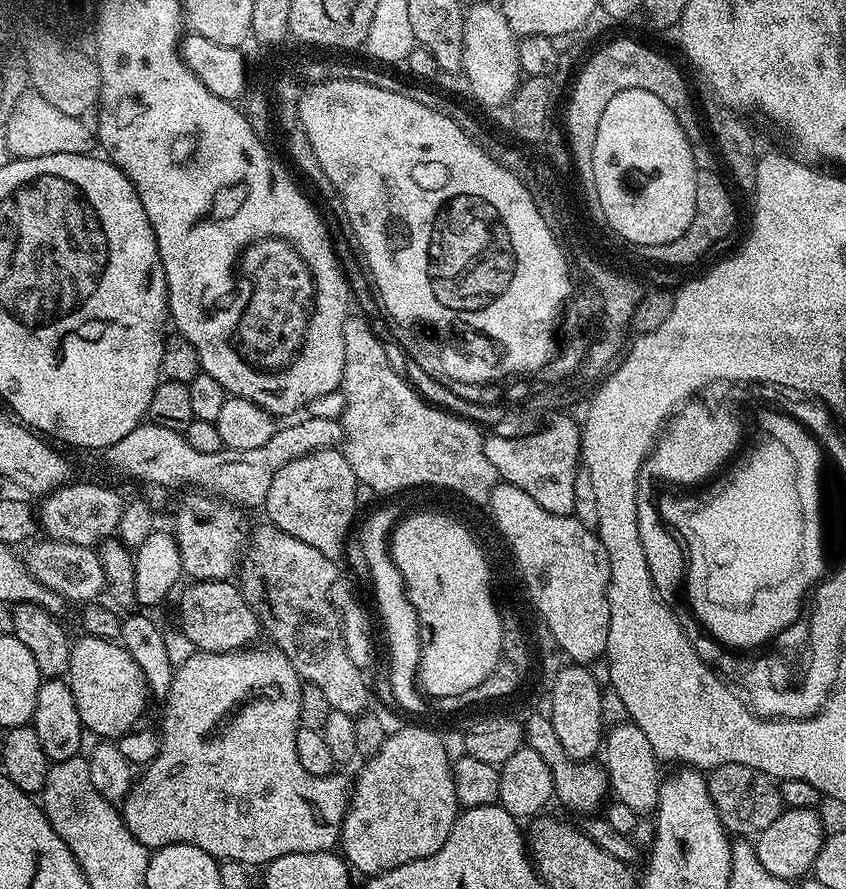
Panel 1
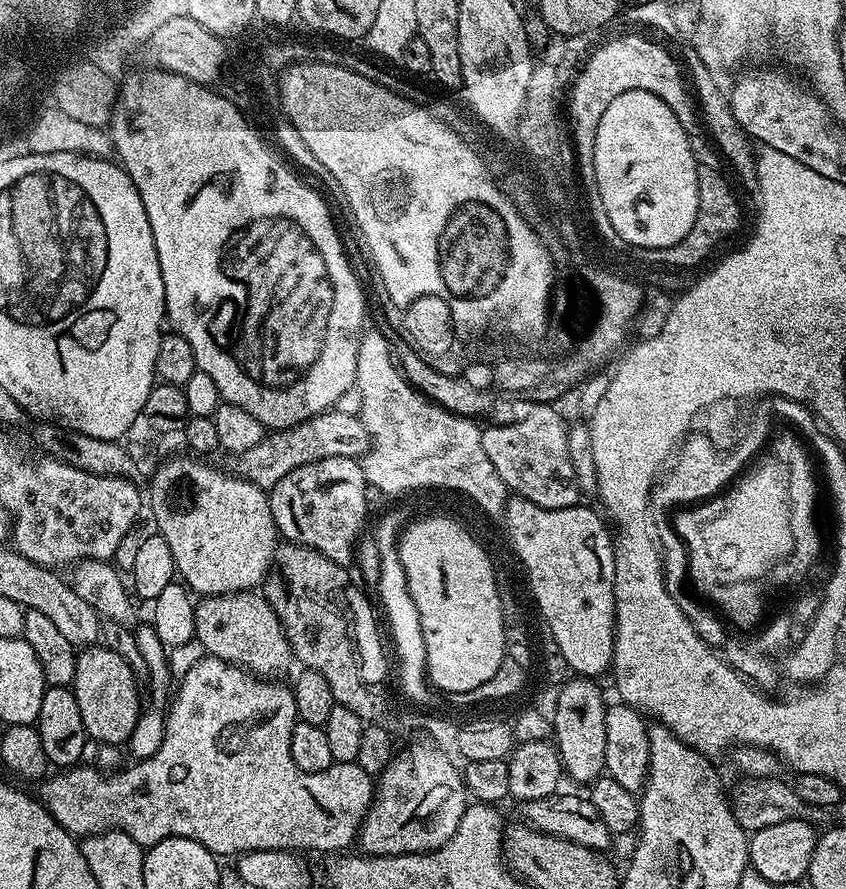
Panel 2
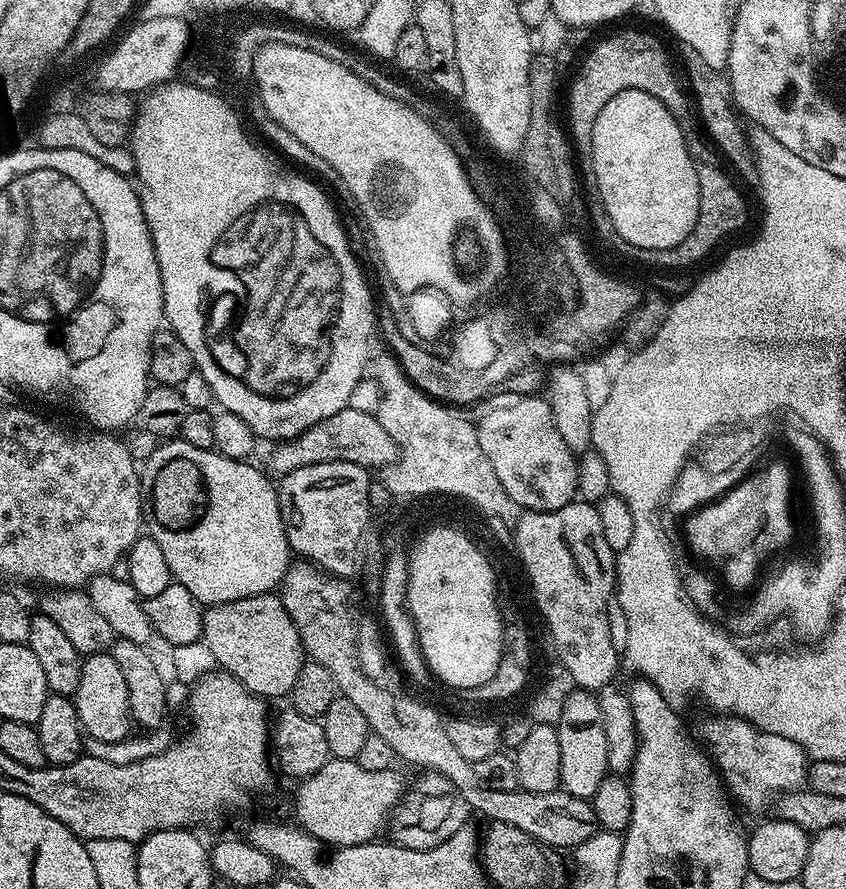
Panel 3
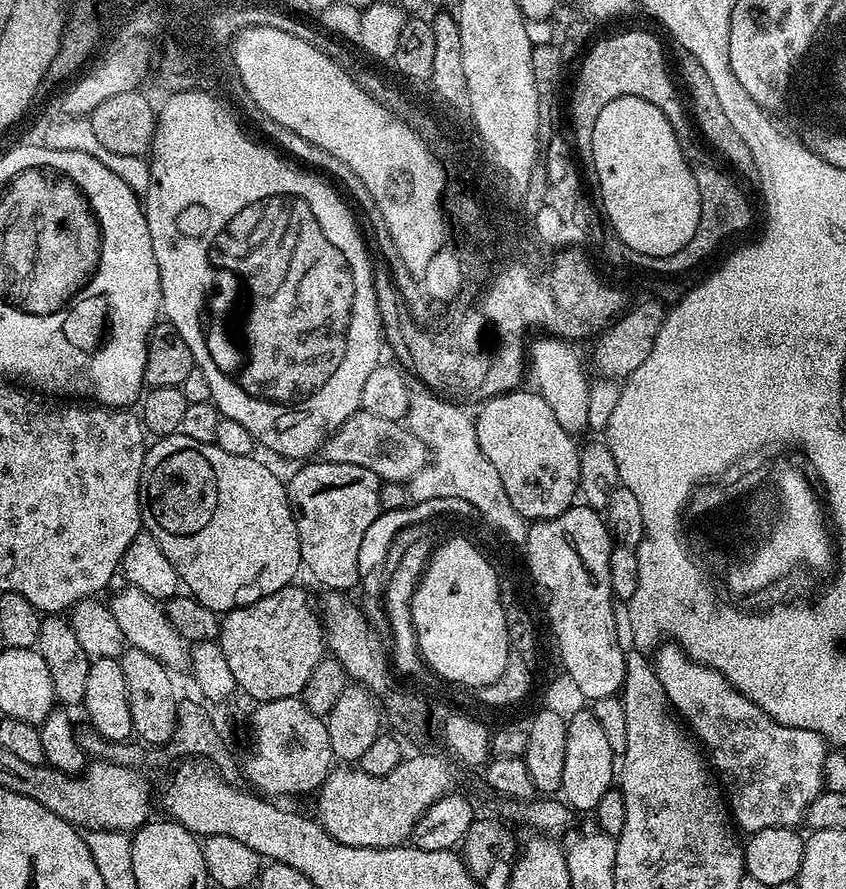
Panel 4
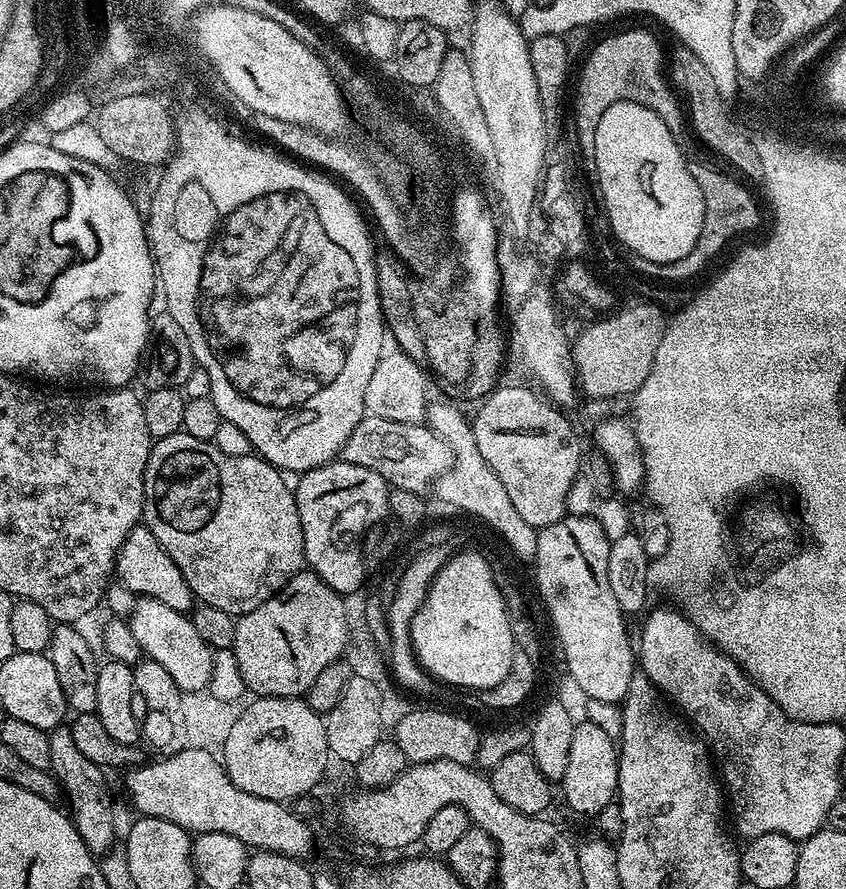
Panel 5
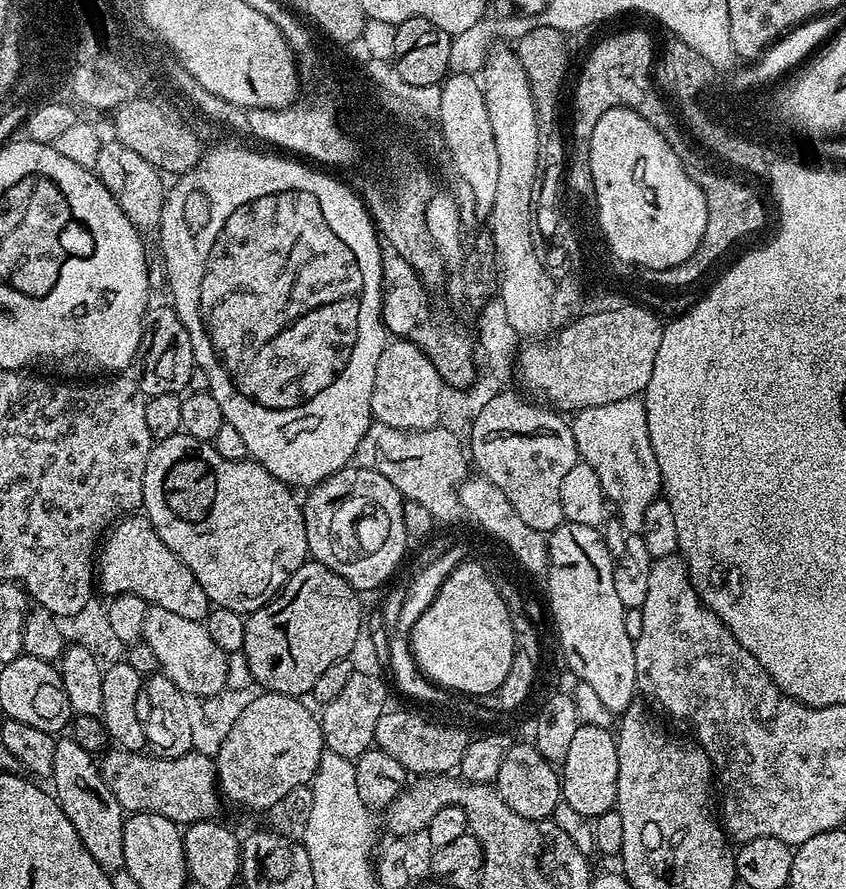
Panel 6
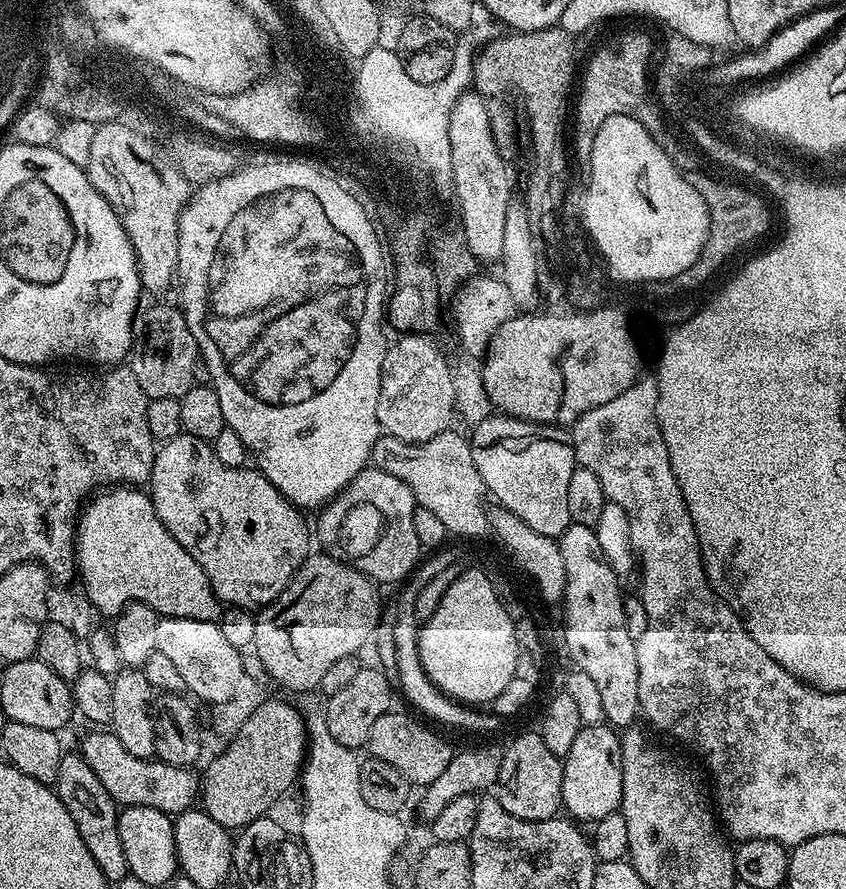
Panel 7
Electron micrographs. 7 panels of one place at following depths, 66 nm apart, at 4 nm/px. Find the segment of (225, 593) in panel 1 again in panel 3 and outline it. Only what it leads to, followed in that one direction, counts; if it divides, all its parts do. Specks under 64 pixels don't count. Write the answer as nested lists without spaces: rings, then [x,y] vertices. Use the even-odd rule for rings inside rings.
[[[263,592],[250,598],[238,598],[238,602],[226,602],[205,607],[202,641],[210,648],[217,665],[225,673],[240,680],[246,690],[261,698],[287,697],[306,661],[304,643],[300,640],[298,630],[286,610],[284,601],[279,595],[272,592]]]

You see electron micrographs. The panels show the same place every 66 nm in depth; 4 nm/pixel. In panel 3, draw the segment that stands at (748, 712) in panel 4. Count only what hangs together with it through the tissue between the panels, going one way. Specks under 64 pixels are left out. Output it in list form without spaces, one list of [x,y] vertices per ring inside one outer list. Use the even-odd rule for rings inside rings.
[[[716,714],[713,717],[713,720],[704,724],[704,736],[709,744],[707,747],[725,789],[741,809],[764,808],[768,799],[770,804],[777,794],[799,789],[807,781],[810,760],[798,742],[790,742],[790,738],[782,738],[782,734],[770,734],[755,728],[740,716]]]

